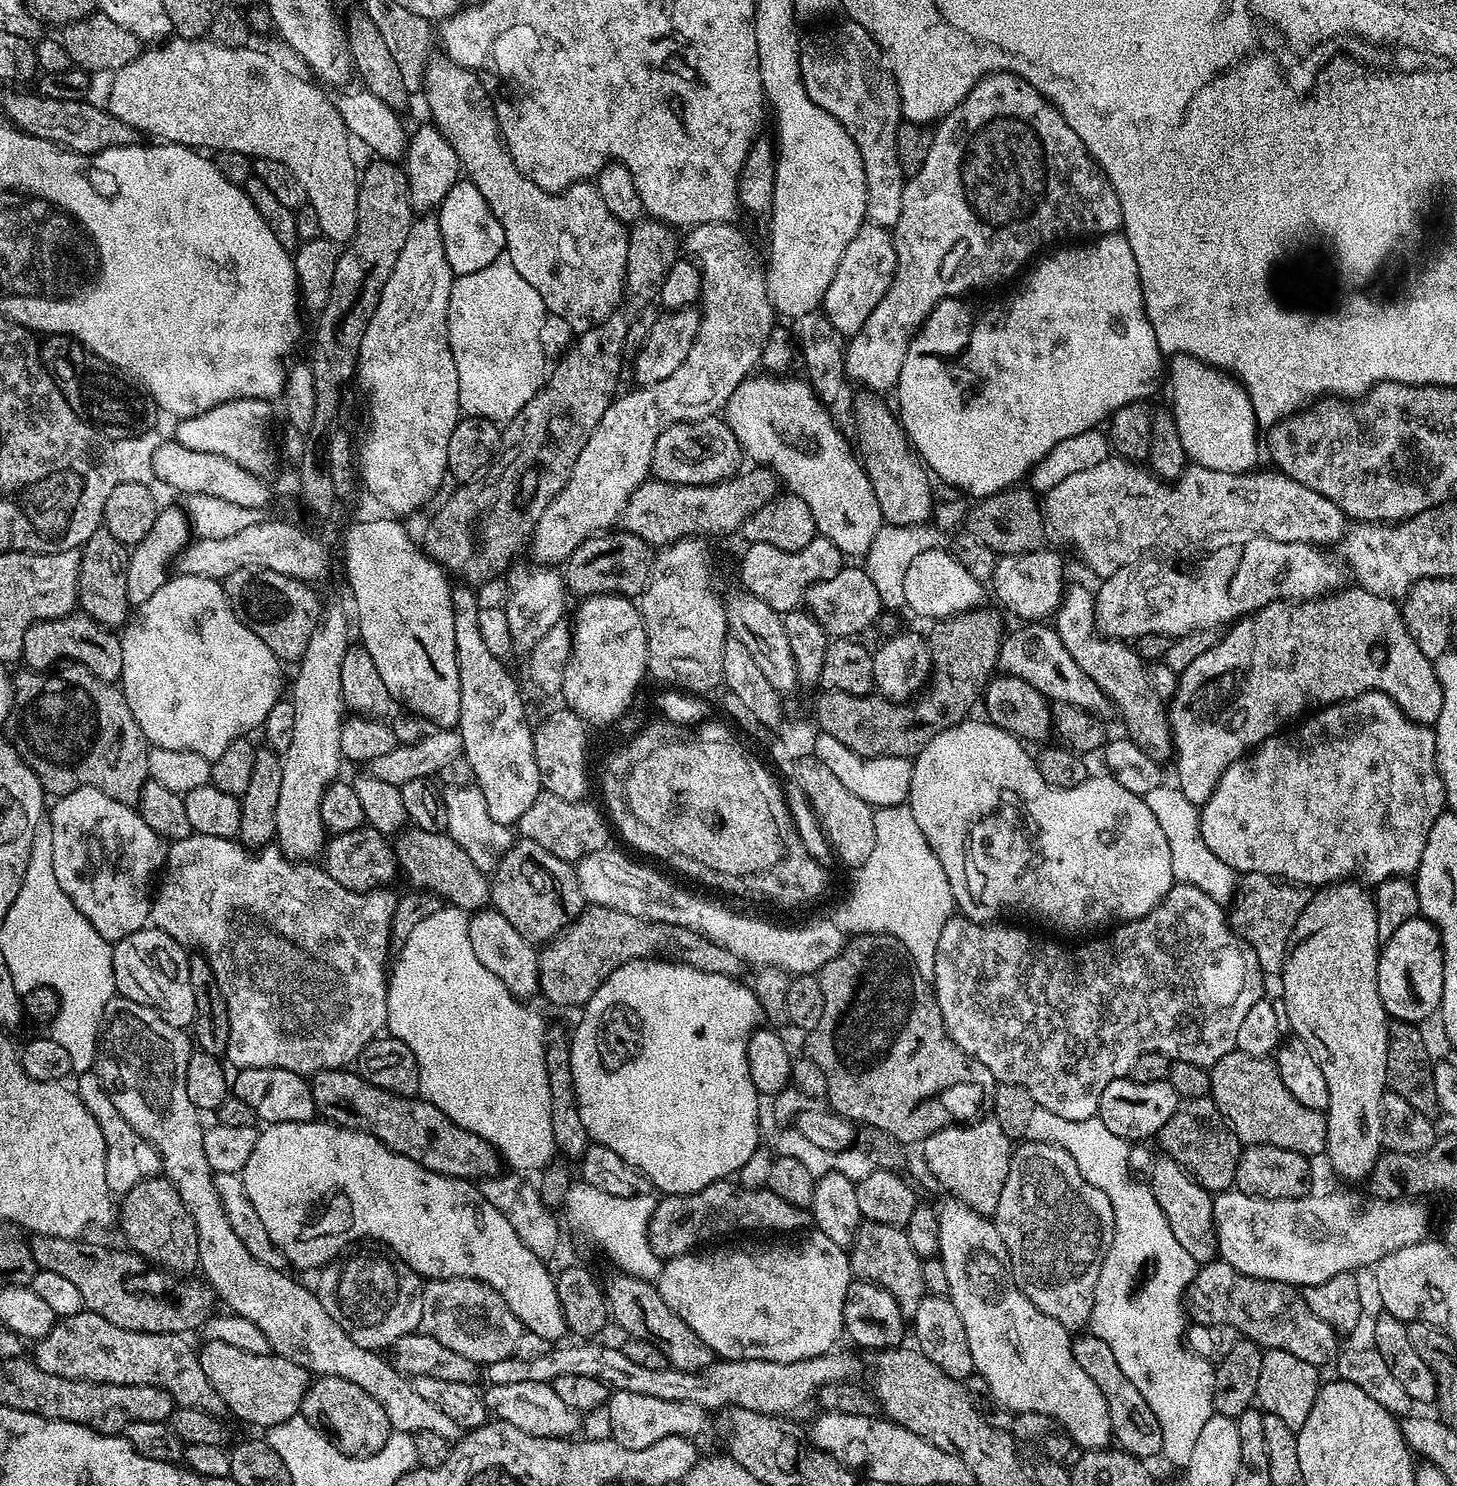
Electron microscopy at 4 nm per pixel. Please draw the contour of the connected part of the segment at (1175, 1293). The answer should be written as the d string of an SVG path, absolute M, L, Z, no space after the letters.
M1038 1106L1026 1125L1026 1137L1028 1140L1041 1140L1047 1144L1062 1146L1062 1150L1066 1150L1066 1154L1076 1160L1082 1178L1086 1178L1090 1186L1098 1186L1098 1190L1102 1190L1102 1194L1110 1198L1116 1226L1110 1233L1098 1274L1090 1332L1091 1335L1102 1338L1106 1346L1110 1346L1118 1366L1122 1366L1122 1374L1126 1374L1126 1378L1134 1382L1138 1394L1146 1398L1146 1406L1154 1410L1154 1418L1158 1418L1158 1426L1162 1426L1163 1459L1168 1459L1180 1470L1187 1469L1190 1454L1194 1454L1194 1445L1198 1442L1198 1434L1214 1414L1212 1399L1216 1377L1213 1361L1189 1350L1182 1343L1186 1332L1186 1293L1188 1285L1196 1277L1198 1265L1194 1258L1190 1258L1190 1254L1186 1254L1186 1250L1182 1250L1178 1238L1174 1238L1170 1231L1170 1222L1166 1222L1166 1214L1162 1214L1162 1206L1158 1206L1151 1187L1145 1181L1143 1184L1132 1177L1132 1168L1128 1165L1129 1141L1118 1138L1118 1134L1110 1134L1110 1130L1106 1130L1100 1119L1070 1122L1070 1118L1058 1118L1058 1114L1050 1114L1050 1110Z

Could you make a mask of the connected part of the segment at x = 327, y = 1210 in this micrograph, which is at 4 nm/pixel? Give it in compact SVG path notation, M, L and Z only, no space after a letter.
M282 1122L269 1124L263 1130L257 1135L254 1154L250 1154L242 1175L246 1194L250 1194L258 1218L266 1225L270 1242L284 1254L289 1265L319 1270L333 1263L347 1244L369 1236L389 1244L396 1251L393 1253L421 1278L480 1280L502 1294L506 1306L514 1310L527 1331L553 1342L565 1339L568 1327L558 1302L556 1276L548 1273L549 1265L539 1260L534 1250L522 1246L514 1226L489 1200L482 1198L473 1181L426 1170L418 1162L392 1152L368 1132L341 1128L331 1122Z

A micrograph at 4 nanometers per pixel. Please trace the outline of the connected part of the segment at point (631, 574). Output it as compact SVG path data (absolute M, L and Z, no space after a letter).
M608 530L603 534L591 536L588 540L583 540L568 556L562 568L562 575L567 591L576 595L576 598L585 596L627 596L636 598L643 593L648 579L652 576L652 562L654 559L654 549L642 538L623 530Z

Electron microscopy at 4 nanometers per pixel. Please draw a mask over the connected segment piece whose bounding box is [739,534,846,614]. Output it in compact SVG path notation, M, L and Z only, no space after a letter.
M817 534L810 546L797 552L778 550L769 544L747 545L744 557L740 560L740 584L743 591L751 596L762 598L770 607L781 614L799 609L805 603L808 588L818 582L826 582L826 578L834 578L846 567L846 557L825 536Z

